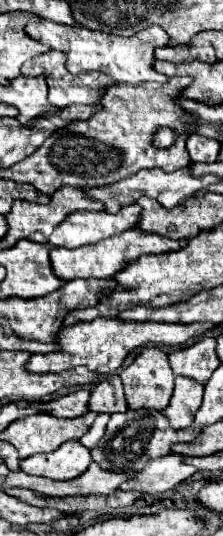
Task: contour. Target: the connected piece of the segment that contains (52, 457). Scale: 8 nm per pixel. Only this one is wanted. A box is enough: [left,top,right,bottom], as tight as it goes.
[20,441,92,481]

